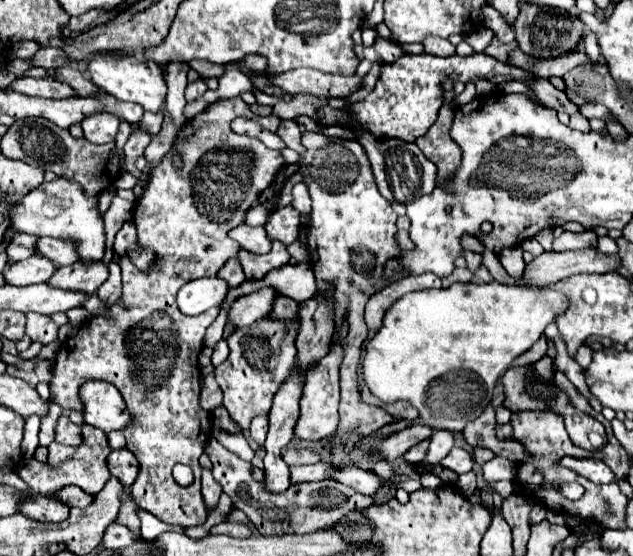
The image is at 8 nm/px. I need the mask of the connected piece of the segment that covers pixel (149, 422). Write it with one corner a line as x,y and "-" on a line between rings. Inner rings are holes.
231,97
231,99
215,101
207,111
195,115
183,125
179,139
187,139
187,143
177,143
175,149
171,149
171,153
167,153
163,161
151,171
145,193
135,201
135,207
133,207
133,223
137,227
137,245
141,249
155,253
155,267
143,273
131,263
129,257
119,259
119,267
123,273
123,299
121,303
109,307
113,313
113,319
93,317
81,327
77,337
65,341
57,353
53,379
51,379
51,399
57,405
61,405
61,409
83,411
83,403
79,399
79,387
87,379
99,379
99,381
113,383
121,391
132,415
131,423
123,431
127,449
141,463
141,471
139,471
137,481
131,487
131,495
139,509
153,513
163,523
181,525
181,527
203,525
207,519
207,507
203,505
203,497
201,497
201,467
197,459
203,453
207,439
211,437
209,435
211,415
203,411
199,405
201,371
199,371
197,355
203,347
205,331
219,315
219,309
209,309
197,317
183,315
177,307
177,291
179,287
183,287
185,283
193,279
217,275
223,263
229,257
239,253
241,245
235,243
227,233
235,225
243,223
245,213
257,203
259,195
275,183
277,173
287,165
281,151
273,151
265,147
255,137
233,133
229,125
235,117
255,119
273,133
277,131
279,121
281,121
277,115
259,117
251,113
249,105
243,103
241,97
-
175,153
183,161
183,167
179,169
173,167
-
177,463
189,465
193,469
195,481
191,487
179,487
175,479
171,477
171,469

